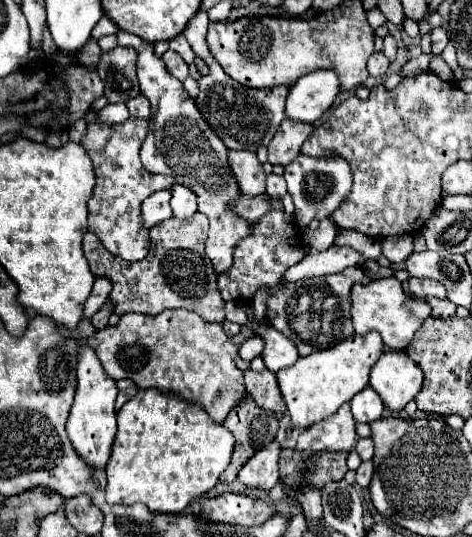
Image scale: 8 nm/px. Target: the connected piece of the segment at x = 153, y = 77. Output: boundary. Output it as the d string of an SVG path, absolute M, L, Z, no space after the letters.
M119 30L117 32L119 46L133 46L139 52L137 58L137 78L141 86L141 94L149 98L155 110L151 116L151 132L147 134L141 146L141 162L145 170L151 174L167 174L173 176L177 184L187 186L197 194L199 212L209 218L209 236L207 236L207 256L213 262L217 272L227 272L233 264L233 248L235 244L253 232L253 224L235 216L233 204L237 196L241 196L239 184L229 168L227 148L217 138L217 134L205 124L203 116L199 114L193 98L189 98L183 90L183 84L173 78L161 58L153 54L153 46L131 32Z

